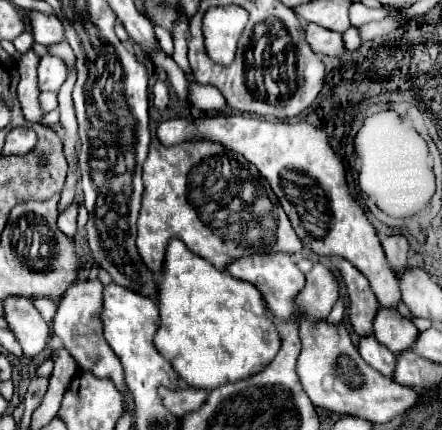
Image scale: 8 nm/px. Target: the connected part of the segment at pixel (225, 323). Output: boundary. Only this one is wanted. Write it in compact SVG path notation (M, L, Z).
M172 238L158 282L158 330L154 334L154 346L188 386L214 390L222 384L262 372L280 350L280 338L274 322L266 314L262 294L258 294L250 282L232 278L224 270L218 272L208 260L190 252L182 240Z

